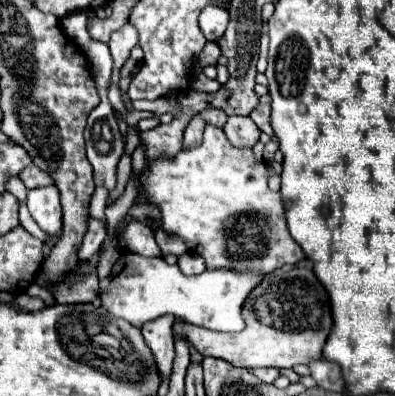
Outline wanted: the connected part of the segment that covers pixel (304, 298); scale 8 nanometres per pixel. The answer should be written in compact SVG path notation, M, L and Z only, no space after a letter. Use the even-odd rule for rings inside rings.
M311 264L291 268L285 274L265 278L257 290L249 294L243 306L243 318L247 328L237 334L213 332L197 326L175 324L175 334L187 334L189 344L203 356L223 358L237 368L293 368L295 364L309 364L311 360L323 360L323 344L333 328L331 304L327 290L313 274Z

